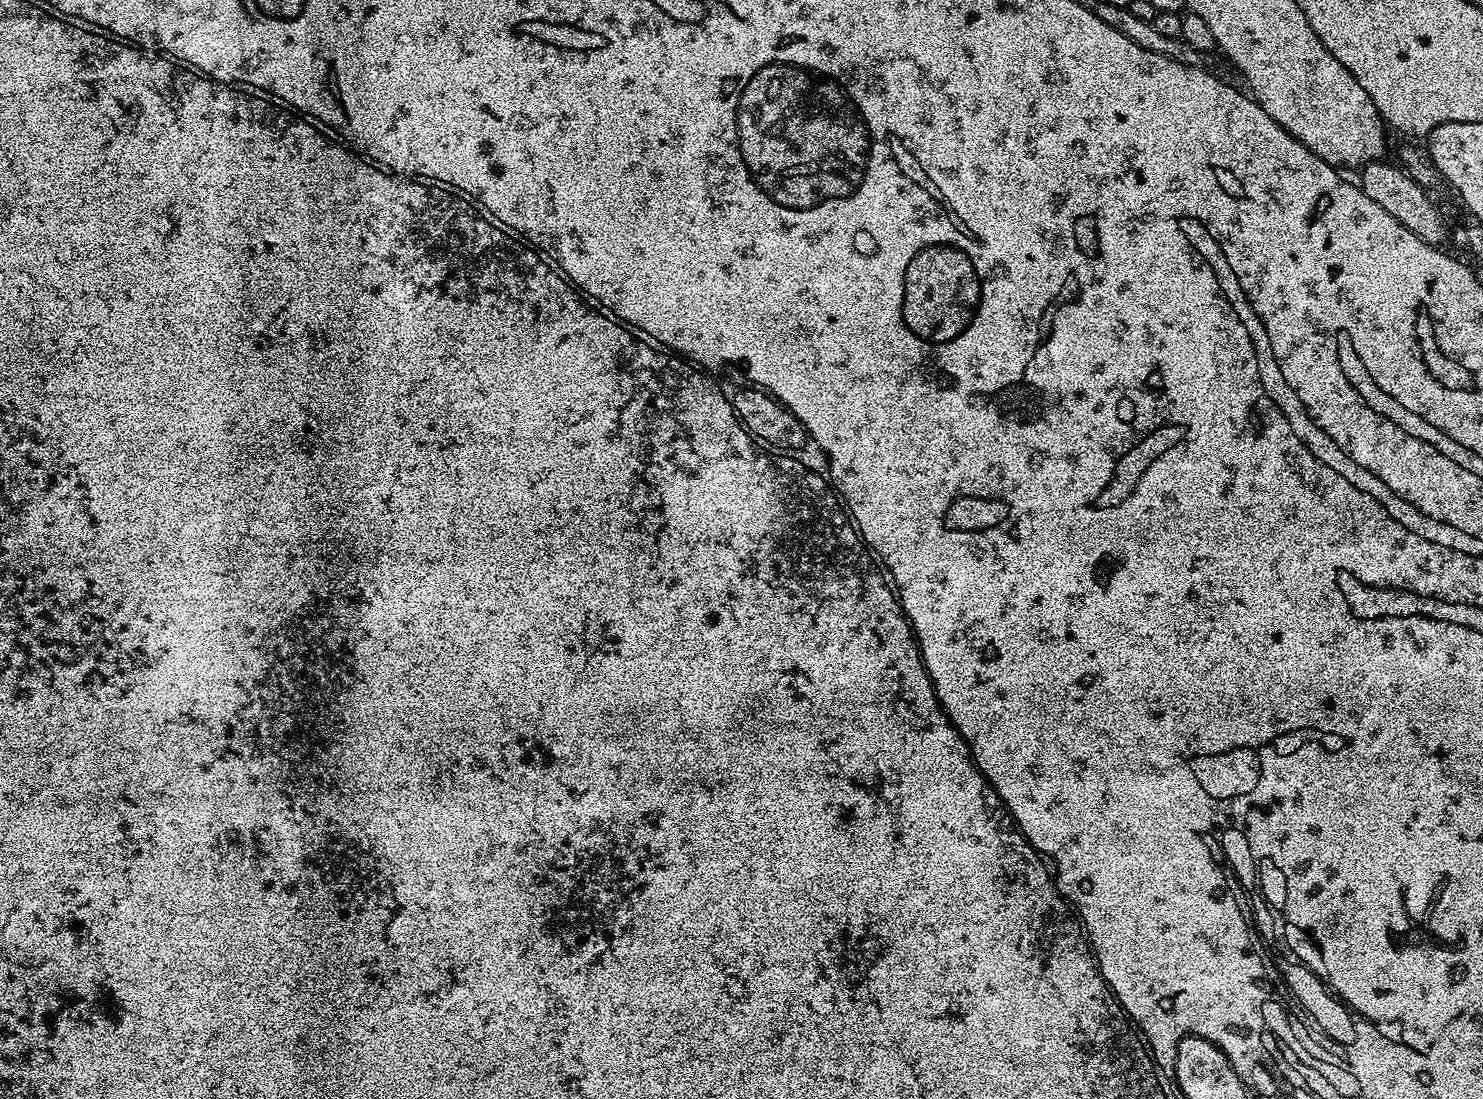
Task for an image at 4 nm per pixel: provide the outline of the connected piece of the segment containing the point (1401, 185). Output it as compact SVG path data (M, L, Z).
M1387 159L1375 160L1359 169L1358 186L1366 194L1366 198L1374 198L1390 218L1398 218L1406 230L1418 234L1427 244L1443 245L1448 236L1448 224L1440 213L1440 208L1428 197L1429 189L1412 177L1399 163L1388 164Z

